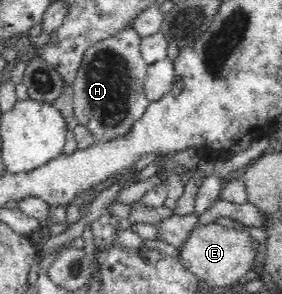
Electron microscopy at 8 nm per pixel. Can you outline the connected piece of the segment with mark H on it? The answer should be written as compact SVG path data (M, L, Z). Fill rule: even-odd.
M133 27L96 43L93 47L90 47L89 51L86 51L84 59L82 59L82 66L78 69L77 79L72 86L74 90L73 106L79 124L85 126L93 135L93 145L106 143L106 141L112 141L118 136L130 133L133 125L139 119L142 119L151 103L144 90L148 67L149 65L142 56L141 38Z

